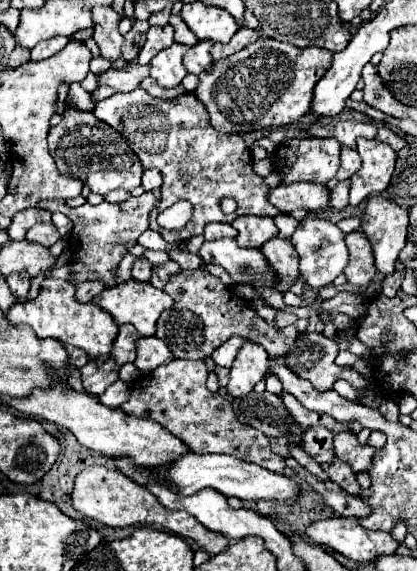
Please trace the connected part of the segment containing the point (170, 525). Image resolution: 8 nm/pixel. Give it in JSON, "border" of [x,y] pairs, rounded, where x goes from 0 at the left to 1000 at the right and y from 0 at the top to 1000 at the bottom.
{"border":[[[211,816],[201,820],[177,848],[177,862],[173,862],[173,886],[197,897],[206,907],[235,911],[254,921],[269,925],[302,925],[302,921],[374,921],[388,928],[403,928],[408,935],[422,935],[432,942],[460,942],[484,963],[513,970],[528,970],[547,960],[547,942],[523,935],[523,932],[504,932],[494,921],[484,921],[470,907],[460,907],[451,897],[422,897],[422,893],[403,893],[388,883],[379,883],[374,869],[360,865],[350,855],[341,855],[336,848],[326,848],[321,841],[312,841],[307,834],[297,834],[293,827],[283,827],[278,820],[254,820],[254,816]]]}

